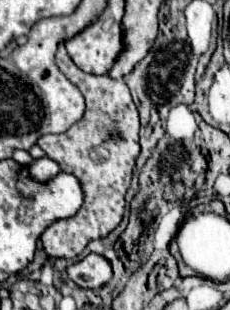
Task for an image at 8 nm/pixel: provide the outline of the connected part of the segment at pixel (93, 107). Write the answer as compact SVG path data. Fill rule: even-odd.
M59 43L57 65L63 75L79 87L85 97L87 109L81 121L61 135L43 135L37 145L45 151L45 157L59 163L63 173L71 173L83 187L83 207L71 219L57 219L41 235L43 249L49 257L77 257L89 241L107 237L121 221L125 209L125 193L131 183L135 159L139 157L139 115L131 99L129 87L123 79L111 79L107 75L89 75L81 71Z

